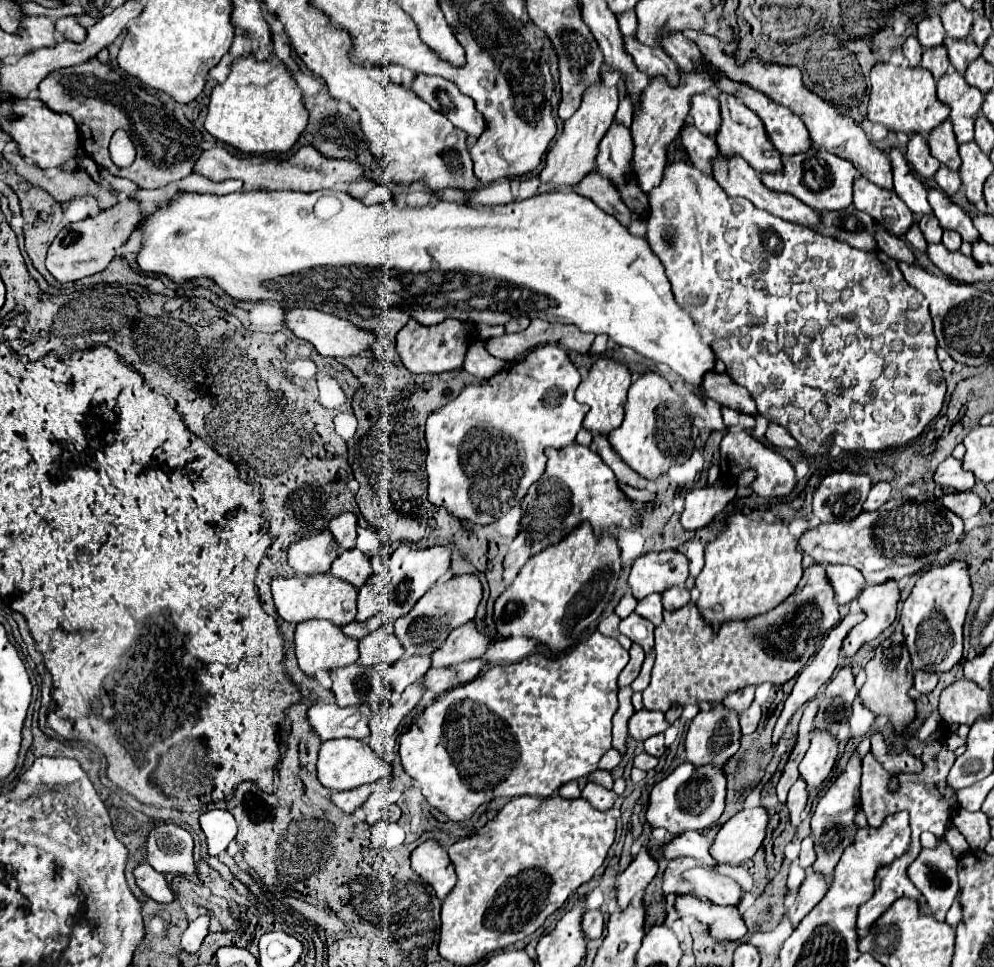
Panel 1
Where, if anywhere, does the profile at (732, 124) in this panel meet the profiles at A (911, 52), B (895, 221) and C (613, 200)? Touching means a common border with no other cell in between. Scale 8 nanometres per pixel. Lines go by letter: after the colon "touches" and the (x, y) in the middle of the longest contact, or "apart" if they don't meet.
A: apart
B: apart
C: apart

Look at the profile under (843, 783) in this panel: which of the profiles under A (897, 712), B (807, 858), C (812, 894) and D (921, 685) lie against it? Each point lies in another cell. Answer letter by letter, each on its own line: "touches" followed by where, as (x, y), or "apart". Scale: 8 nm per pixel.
A: apart
B: touches (814, 851)
C: touches (818, 873)
D: apart

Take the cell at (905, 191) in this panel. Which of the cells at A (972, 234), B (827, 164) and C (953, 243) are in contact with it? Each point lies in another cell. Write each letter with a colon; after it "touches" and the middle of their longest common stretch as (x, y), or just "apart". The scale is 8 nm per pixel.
A: touches (929, 202)
B: apart
C: apart

